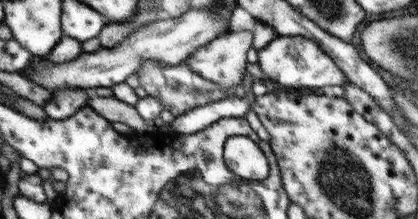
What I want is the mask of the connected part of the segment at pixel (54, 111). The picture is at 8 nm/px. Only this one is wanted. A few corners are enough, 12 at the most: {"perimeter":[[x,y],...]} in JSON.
{"perimeter":[[85,89],[50,92],[48,118],[63,120],[89,105]]}

